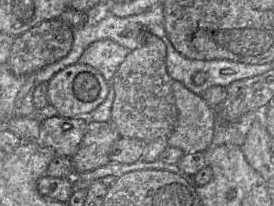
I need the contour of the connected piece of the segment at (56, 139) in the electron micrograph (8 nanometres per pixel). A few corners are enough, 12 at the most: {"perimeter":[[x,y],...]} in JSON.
{"perimeter":[[55,114],[37,141],[57,155],[77,152],[91,121]]}

